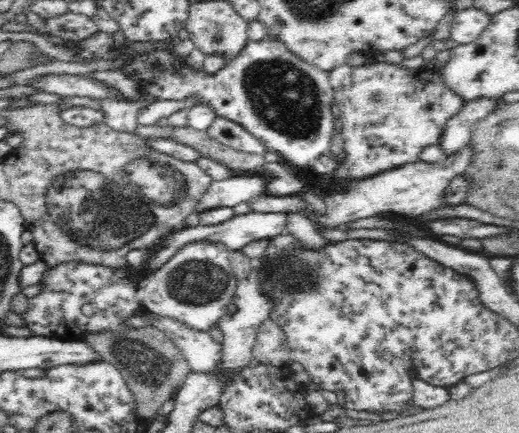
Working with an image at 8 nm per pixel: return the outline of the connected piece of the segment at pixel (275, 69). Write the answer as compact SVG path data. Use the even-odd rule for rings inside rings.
M270 39L249 41L237 56L228 60L222 69L211 76L203 70L194 71L188 67L184 58L174 56L172 48L173 46L168 46L166 49L142 54L122 70L128 78L137 82L142 93L148 92L158 100L180 100L192 95L200 97L201 103L209 105L217 116L239 123L269 150L278 151L298 167L306 167L314 159L329 154L336 118L332 114L331 106L335 103L335 97L328 73L292 53L286 44Z

